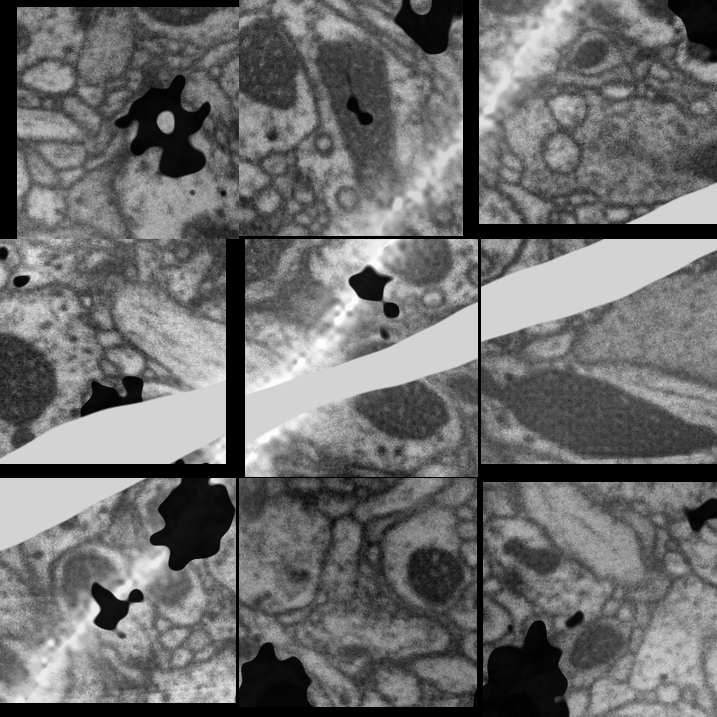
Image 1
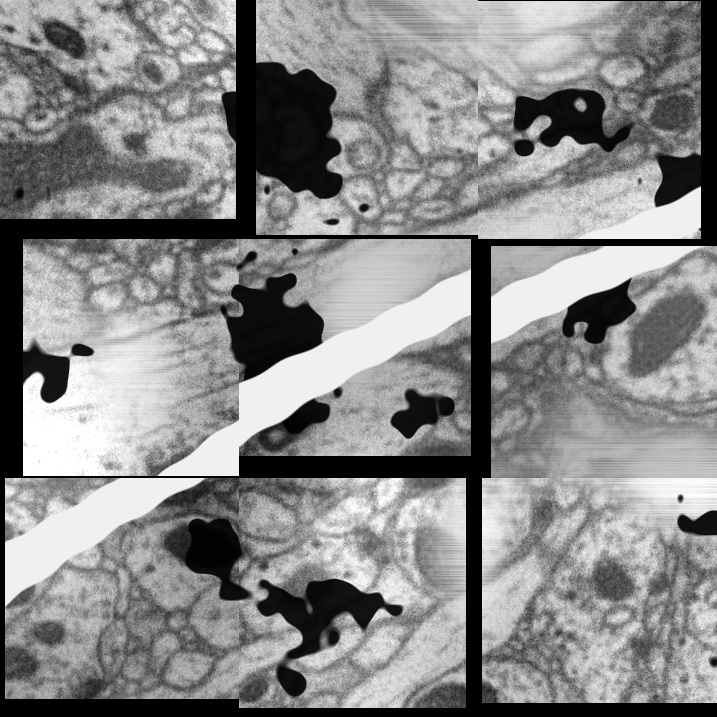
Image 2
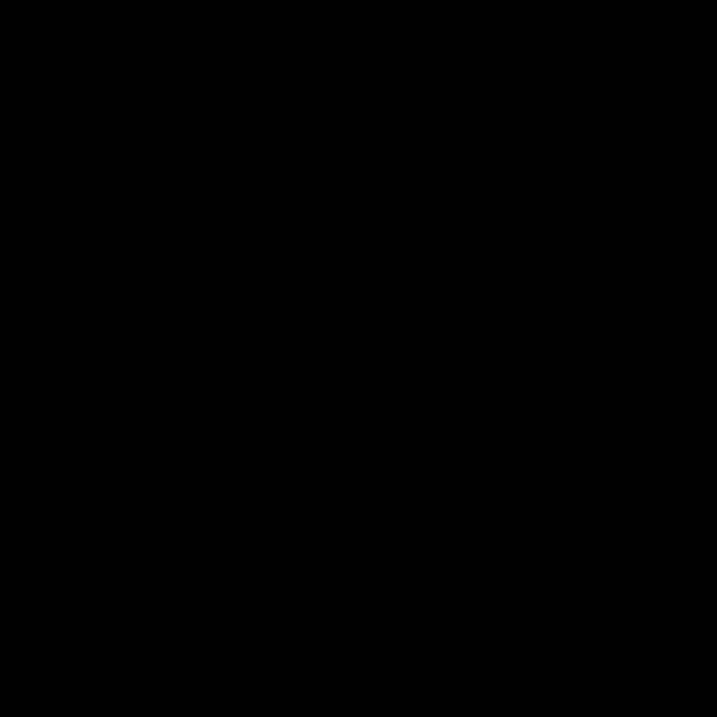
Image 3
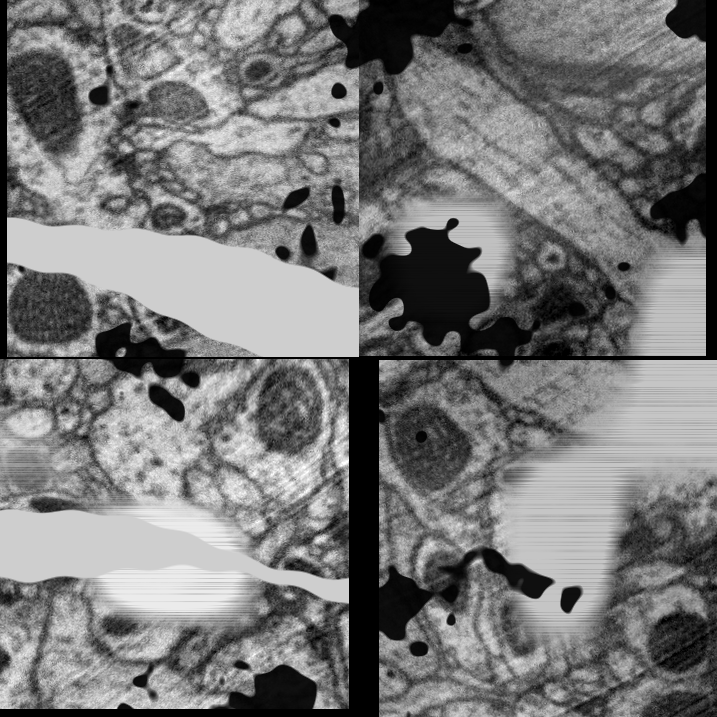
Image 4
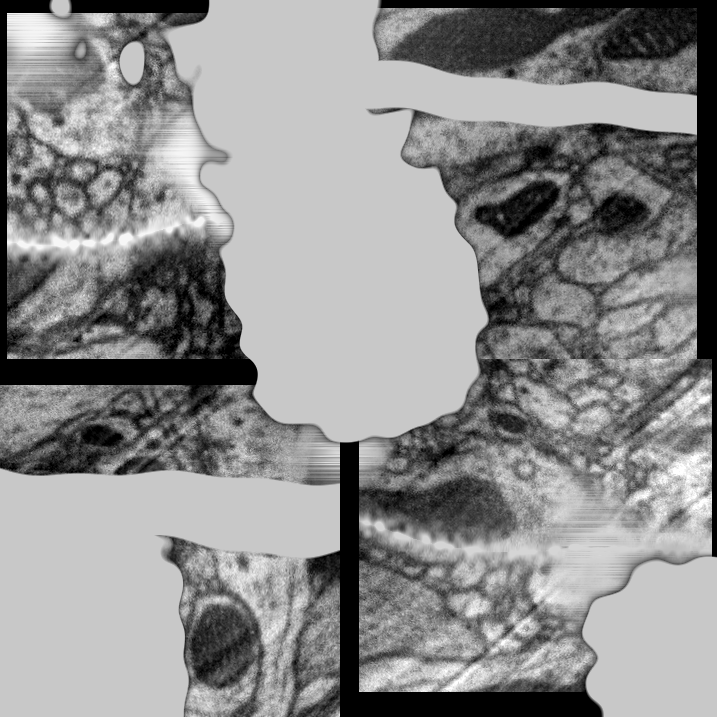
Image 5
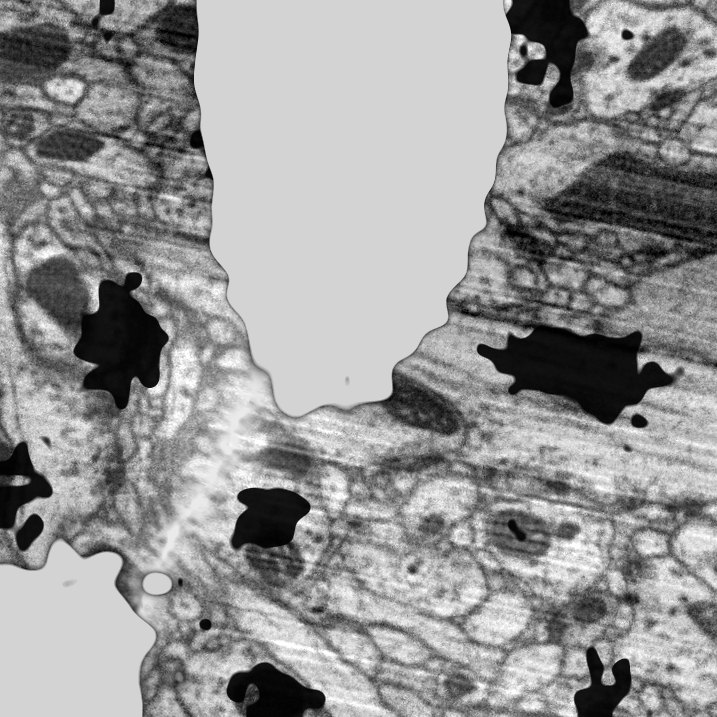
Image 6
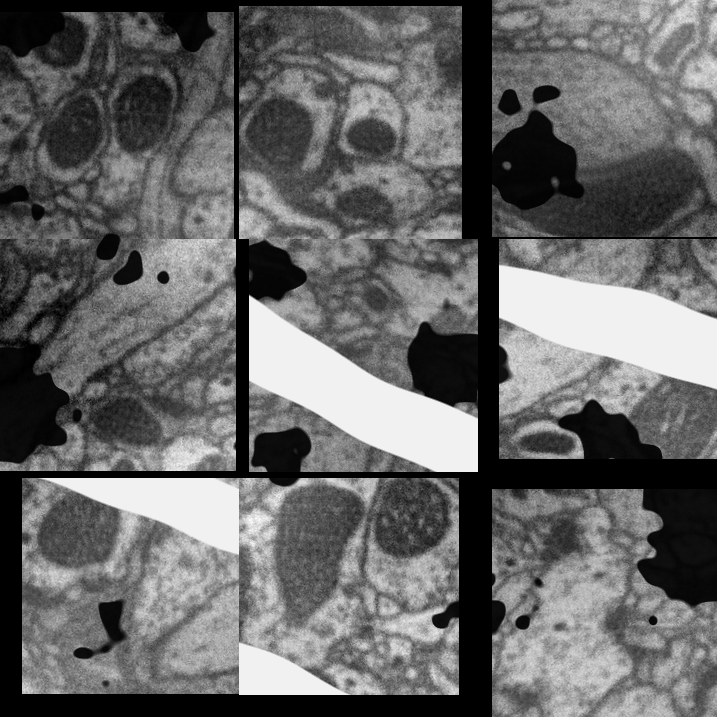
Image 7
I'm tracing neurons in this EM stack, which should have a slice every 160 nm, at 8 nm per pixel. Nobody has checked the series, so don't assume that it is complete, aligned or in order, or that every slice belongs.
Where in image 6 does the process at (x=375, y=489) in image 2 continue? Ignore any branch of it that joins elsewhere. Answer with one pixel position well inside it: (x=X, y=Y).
(x=334, y=483)

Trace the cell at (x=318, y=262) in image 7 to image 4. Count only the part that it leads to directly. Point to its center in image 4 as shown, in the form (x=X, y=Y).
(x=289, y=31)

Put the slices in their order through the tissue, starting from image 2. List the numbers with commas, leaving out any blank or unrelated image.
2, 6, 5, 1, 7, 4

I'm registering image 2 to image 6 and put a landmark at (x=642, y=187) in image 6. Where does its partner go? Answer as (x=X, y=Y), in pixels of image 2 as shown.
(x=63, y=154)

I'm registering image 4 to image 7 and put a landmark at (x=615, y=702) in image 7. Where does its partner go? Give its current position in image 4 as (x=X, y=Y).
(x=110, y=634)

